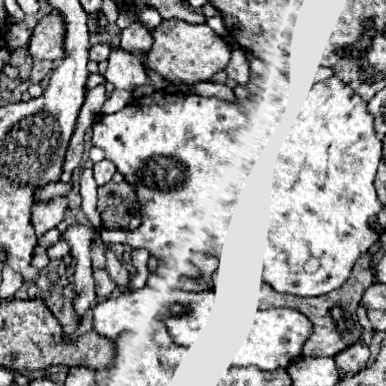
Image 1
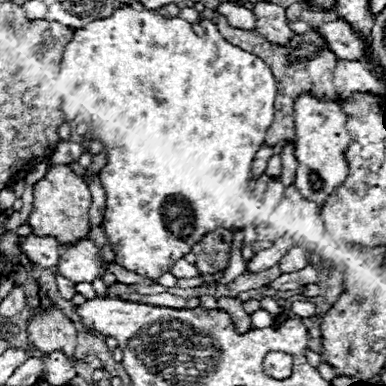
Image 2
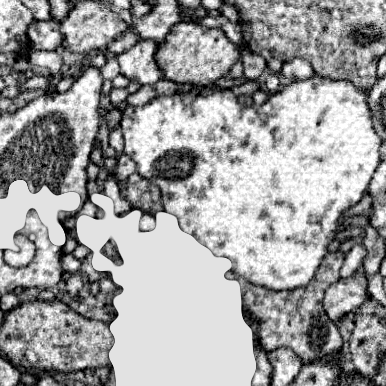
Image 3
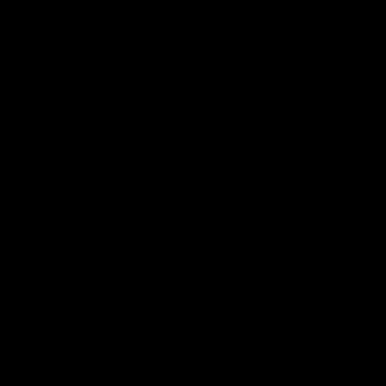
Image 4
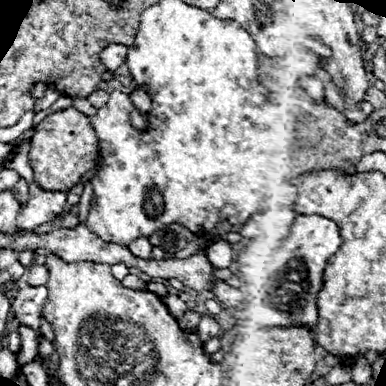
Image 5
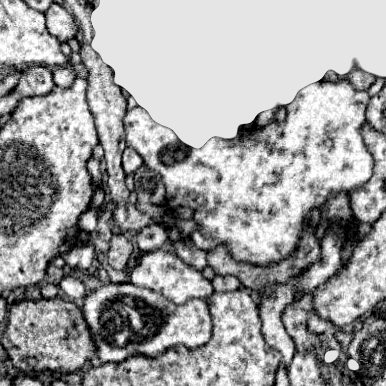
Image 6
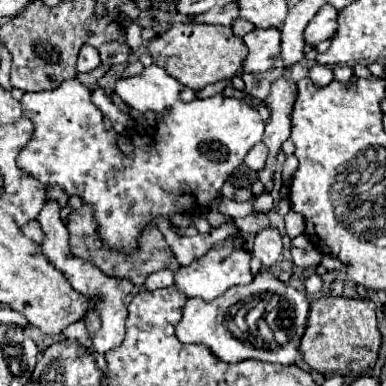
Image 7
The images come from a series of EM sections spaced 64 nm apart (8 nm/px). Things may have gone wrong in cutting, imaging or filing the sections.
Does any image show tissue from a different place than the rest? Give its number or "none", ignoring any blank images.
none

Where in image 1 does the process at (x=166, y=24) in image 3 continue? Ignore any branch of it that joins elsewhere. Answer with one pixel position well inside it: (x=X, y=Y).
(x=135, y=39)

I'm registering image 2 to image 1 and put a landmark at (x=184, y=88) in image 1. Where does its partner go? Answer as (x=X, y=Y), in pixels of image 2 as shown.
(x=96, y=201)

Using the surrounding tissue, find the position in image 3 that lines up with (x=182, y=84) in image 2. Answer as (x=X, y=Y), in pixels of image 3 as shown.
(x=297, y=200)

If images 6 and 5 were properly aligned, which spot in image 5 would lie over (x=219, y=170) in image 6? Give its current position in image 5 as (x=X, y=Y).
(x=181, y=167)

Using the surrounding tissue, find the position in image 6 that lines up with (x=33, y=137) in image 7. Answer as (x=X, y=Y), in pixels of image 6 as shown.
(x=352, y=137)

